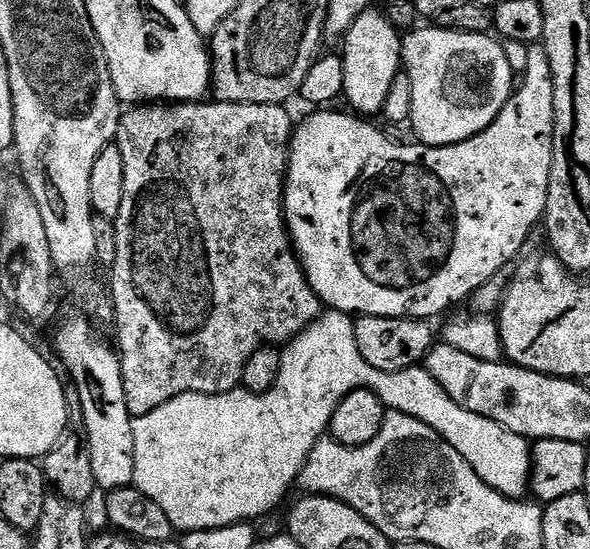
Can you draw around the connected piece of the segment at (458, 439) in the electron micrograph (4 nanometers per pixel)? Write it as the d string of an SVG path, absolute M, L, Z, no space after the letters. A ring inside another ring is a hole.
M327 311L285 345L281 354L278 380L267 392L189 392L164 402L164 406L148 414L133 417L133 487L152 498L152 502L156 502L156 506L168 514L168 522L172 522L179 533L216 530L220 526L254 522L257 516L268 515L285 498L286 491L295 487L309 452L318 440L327 435L336 406L340 406L343 398L357 388L369 388L375 392L389 411L403 412L432 426L432 430L447 440L456 454L460 454L460 458L464 458L464 462L468 462L468 466L472 466L472 470L476 470L476 474L480 474L480 478L484 478L492 490L515 498L527 495L532 471L531 441L452 402L452 398L444 394L440 384L426 372L425 367L381 372L368 366L356 346L354 320L347 313Z

